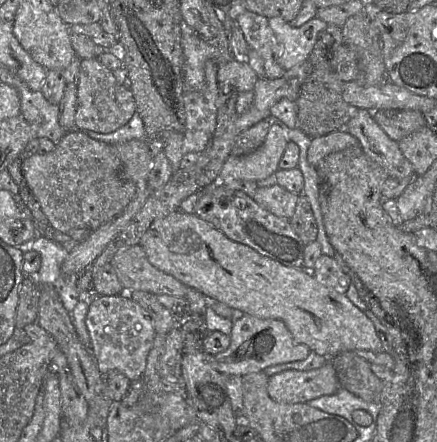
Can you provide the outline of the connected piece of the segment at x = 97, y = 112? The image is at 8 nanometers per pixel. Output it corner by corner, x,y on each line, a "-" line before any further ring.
97,58
81,59
79,79
77,81
78,102
75,115
76,130
91,130
98,133
112,133
120,127
127,124
136,113
136,102
131,90
131,81
129,87
123,87
114,77
114,73
108,69

